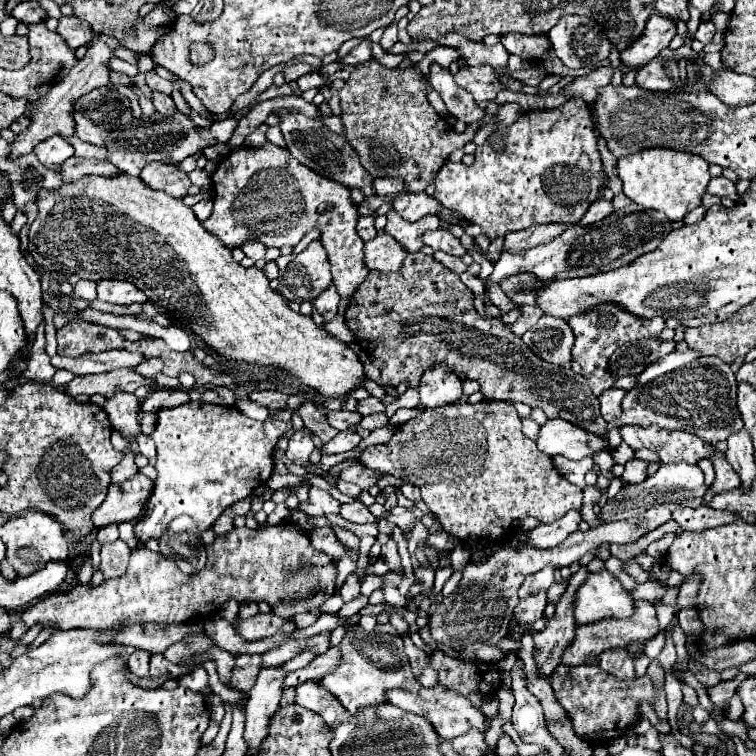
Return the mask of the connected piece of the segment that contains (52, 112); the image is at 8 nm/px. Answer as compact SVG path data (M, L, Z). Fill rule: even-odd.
M99 34L99 36L91 42L87 54L85 54L83 60L79 60L79 64L69 72L69 76L63 78L59 84L55 84L55 86L39 100L39 104L37 104L35 110L33 110L31 126L29 126L27 130L23 130L21 134L17 134L13 142L9 142L9 146L11 146L9 160L17 160L17 158L33 152L35 144L47 140L47 138L53 136L53 134L65 134L65 136L71 136L71 134L73 134L73 126L75 126L75 122L73 122L73 118L71 118L73 102L75 102L79 96L91 92L93 88L97 88L97 86L101 86L101 84L105 84L105 86L109 84L109 72L111 72L111 70L109 70L109 60L113 58L113 50L117 50L117 48L121 48L121 46L123 46L121 40L119 40L117 36L111 36L111 34Z

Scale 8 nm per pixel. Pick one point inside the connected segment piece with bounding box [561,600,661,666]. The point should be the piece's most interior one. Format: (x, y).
(591, 640)

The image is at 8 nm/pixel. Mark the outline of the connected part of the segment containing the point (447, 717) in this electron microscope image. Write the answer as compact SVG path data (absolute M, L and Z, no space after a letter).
M441 686L423 688L417 696L411 694L411 692L403 692L403 690L391 690L387 694L387 702L399 706L405 712L413 712L413 714L419 714L419 716L427 718L435 726L437 734L441 738L447 738L447 740L457 738L461 734L467 734L467 730L471 730L471 728L477 728L479 732L485 732L485 728L489 724L489 718L479 708L471 706L471 702L467 698L463 698L463 696L459 696L451 690L445 690Z

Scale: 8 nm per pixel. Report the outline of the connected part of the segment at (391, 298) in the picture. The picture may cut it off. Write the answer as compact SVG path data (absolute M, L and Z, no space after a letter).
M423 252L409 254L403 262L403 268L391 274L371 270L349 300L345 322L355 334L357 346L371 358L383 362L383 384L397 386L407 382L409 388L419 388L419 376L423 376L423 370L429 370L435 366L435 362L443 362L443 366L451 366L451 370L455 370L461 380L479 382L481 394L487 400L523 402L531 408L541 408L549 418L569 420L599 436L607 434L607 422L601 416L599 400L587 386L587 380L573 370L543 362L521 342L521 336L513 334L511 328L505 326L499 318L479 316L473 306L473 292L459 280L455 272L447 270L433 256L425 256Z

